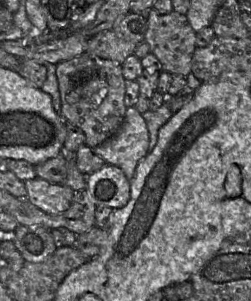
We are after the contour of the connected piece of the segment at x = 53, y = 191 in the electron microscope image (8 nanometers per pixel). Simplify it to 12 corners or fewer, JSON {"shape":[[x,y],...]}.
{"shape":[[39,177],[24,181],[27,200],[50,214],[71,206],[75,191]]}

